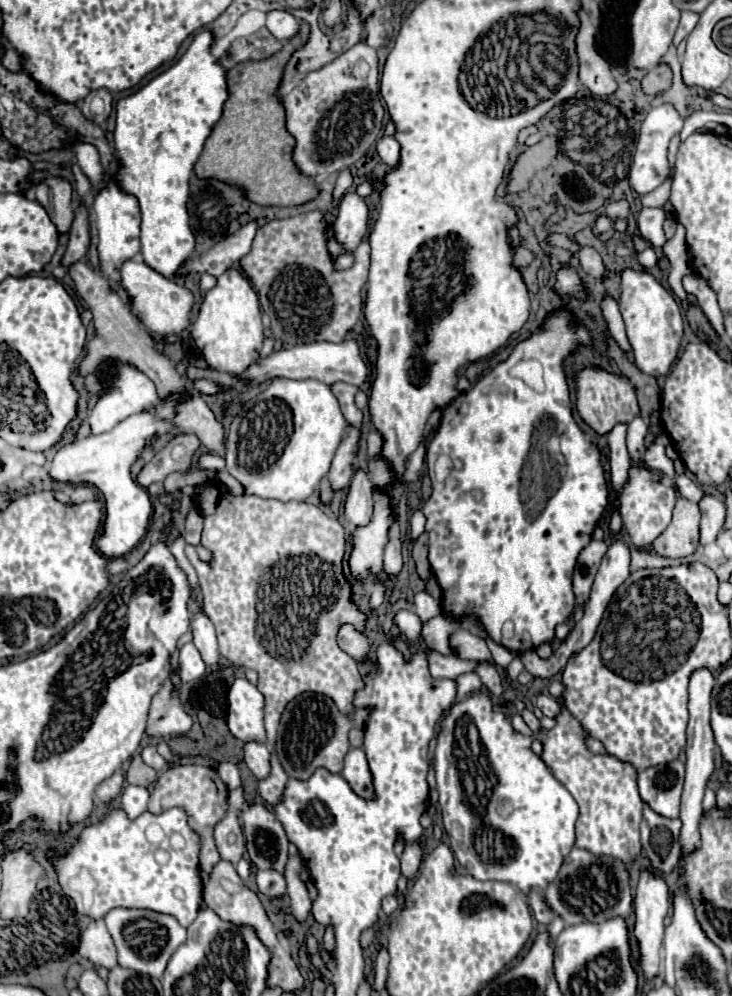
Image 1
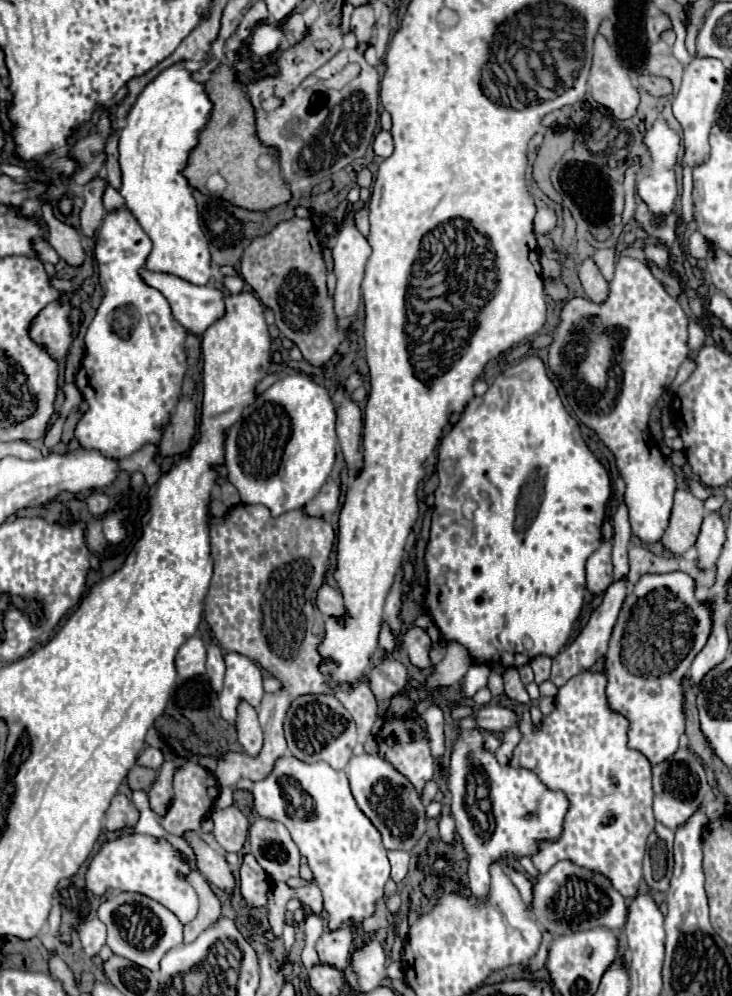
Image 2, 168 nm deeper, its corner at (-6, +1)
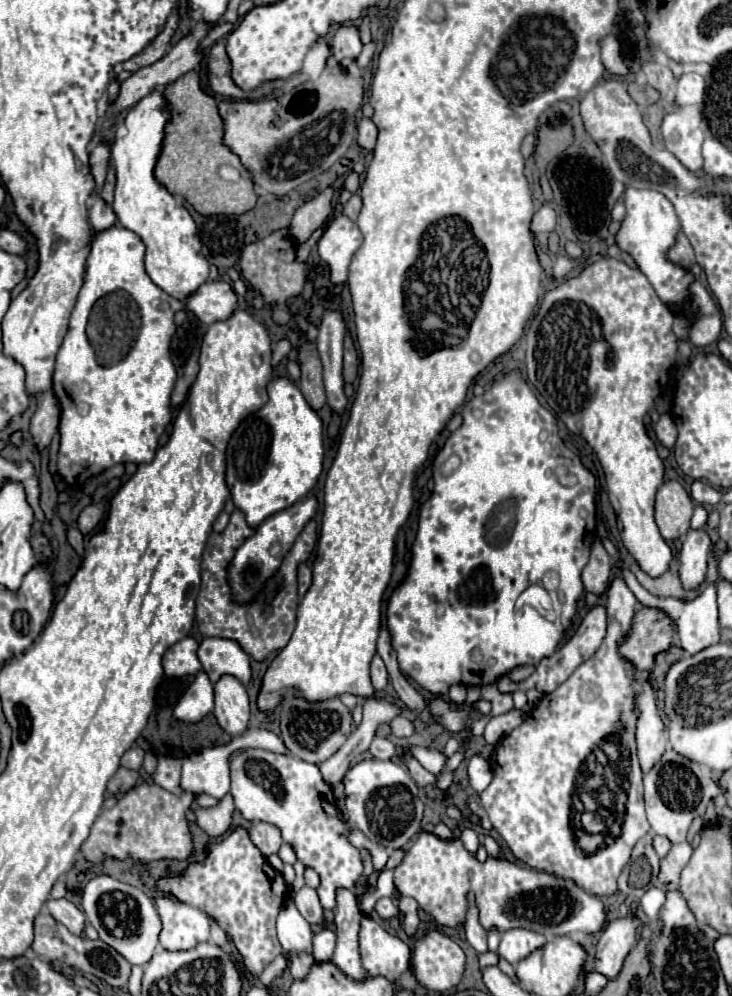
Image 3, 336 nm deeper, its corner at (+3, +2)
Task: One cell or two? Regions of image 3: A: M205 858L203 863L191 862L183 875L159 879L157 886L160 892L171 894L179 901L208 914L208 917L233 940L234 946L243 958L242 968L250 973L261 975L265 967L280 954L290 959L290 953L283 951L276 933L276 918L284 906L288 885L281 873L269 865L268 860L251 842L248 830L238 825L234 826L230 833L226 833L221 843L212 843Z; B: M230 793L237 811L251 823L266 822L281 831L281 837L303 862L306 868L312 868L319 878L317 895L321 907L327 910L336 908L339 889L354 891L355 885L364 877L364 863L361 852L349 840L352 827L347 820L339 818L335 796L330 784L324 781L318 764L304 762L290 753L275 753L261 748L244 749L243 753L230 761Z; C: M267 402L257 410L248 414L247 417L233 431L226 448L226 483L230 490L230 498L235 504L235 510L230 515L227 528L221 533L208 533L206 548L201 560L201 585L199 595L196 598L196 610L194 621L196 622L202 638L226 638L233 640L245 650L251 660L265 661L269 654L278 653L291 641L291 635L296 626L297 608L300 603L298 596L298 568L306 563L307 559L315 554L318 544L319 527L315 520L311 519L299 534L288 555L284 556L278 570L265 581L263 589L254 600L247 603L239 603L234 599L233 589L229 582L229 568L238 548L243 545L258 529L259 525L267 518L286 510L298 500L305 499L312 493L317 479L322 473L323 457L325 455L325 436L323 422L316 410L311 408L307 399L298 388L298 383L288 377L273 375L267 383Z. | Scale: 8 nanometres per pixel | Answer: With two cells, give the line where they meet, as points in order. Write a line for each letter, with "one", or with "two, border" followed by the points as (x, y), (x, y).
A: one
B: one
C: two, border (235, 507), (242, 512), (246, 521), (255, 529)

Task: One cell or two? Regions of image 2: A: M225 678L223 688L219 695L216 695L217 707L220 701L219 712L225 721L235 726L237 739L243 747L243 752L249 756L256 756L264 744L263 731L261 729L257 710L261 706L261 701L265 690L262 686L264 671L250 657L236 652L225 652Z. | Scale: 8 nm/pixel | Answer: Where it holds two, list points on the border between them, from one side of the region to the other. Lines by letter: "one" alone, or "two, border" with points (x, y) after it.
A: two, border (257, 708), (245, 699), (242, 699), (236, 708), (234, 724)

